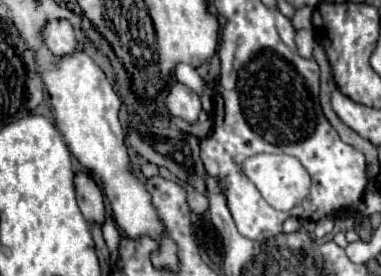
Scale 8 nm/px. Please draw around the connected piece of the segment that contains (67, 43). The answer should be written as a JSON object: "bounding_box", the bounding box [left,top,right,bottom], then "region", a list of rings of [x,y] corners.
{"bounding_box":[43,20,77,56],"region":[[[51,20],[43,30],[43,46],[53,56],[71,54],[77,46],[73,26],[67,20]]]}

